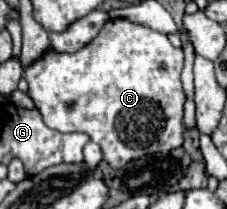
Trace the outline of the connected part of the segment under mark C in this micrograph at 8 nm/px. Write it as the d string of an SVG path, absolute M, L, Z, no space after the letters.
M116 18L108 20L100 34L78 52L60 54L48 48L24 70L24 78L30 86L28 96L34 100L50 128L60 132L86 132L90 140L102 148L104 160L112 168L124 168L134 158L144 158L150 152L170 152L182 146L182 118L186 102L180 82L182 66L184 50L172 46L166 34Z

